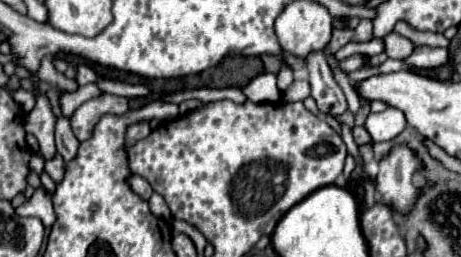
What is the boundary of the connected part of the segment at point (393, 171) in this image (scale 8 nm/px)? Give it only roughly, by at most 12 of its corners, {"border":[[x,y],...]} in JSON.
{"border":[[408,147],[380,161],[382,203],[408,213],[418,197],[412,175],[422,163]]}

